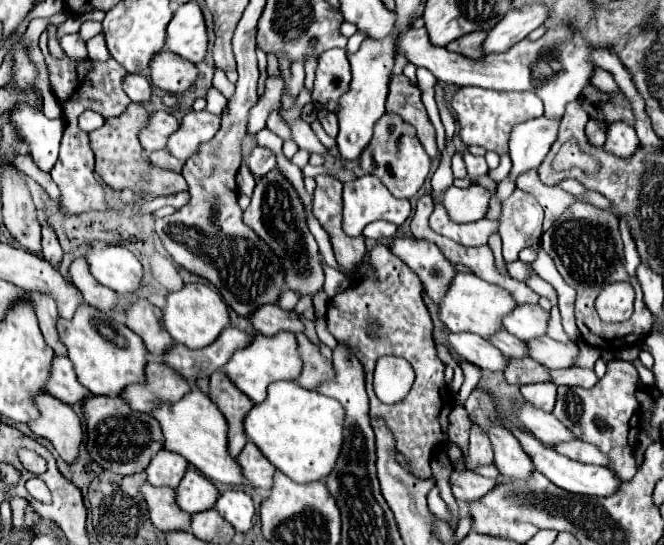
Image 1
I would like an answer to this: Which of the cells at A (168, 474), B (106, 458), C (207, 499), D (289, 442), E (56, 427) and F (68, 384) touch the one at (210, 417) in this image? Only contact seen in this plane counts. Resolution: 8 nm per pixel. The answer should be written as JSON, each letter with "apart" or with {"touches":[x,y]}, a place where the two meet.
{"A":{"touches":[177,454]},"B":{"touches":[160,427]},"C":{"touches":[203,474]},"D":"apart","E":"apart","F":"apart"}

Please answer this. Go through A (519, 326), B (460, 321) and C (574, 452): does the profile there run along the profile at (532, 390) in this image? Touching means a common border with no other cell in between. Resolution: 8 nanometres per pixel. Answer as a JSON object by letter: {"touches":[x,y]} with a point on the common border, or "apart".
{"A":"apart","B":"apart","C":"apart"}

